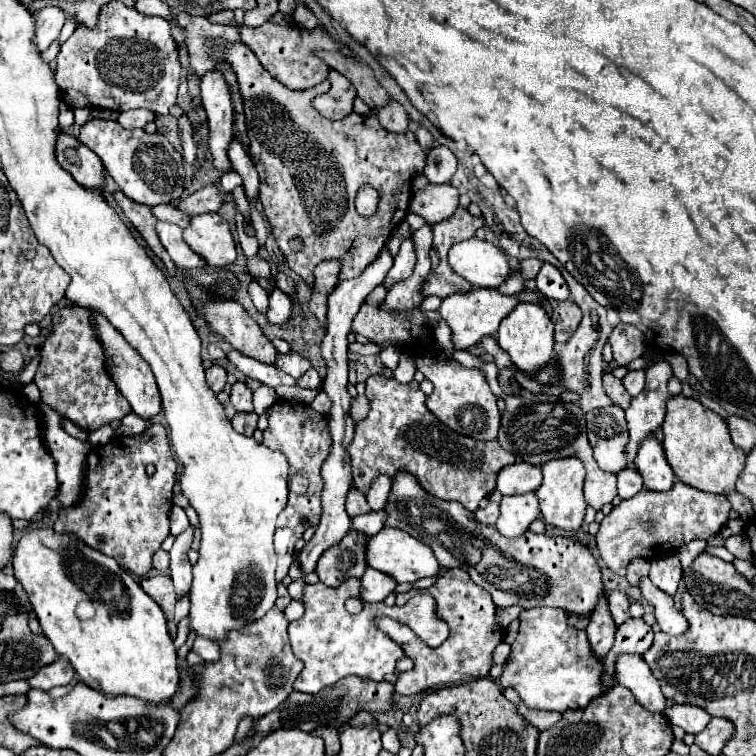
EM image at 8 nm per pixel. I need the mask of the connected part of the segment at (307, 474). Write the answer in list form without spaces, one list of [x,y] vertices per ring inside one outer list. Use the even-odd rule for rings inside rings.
[[[276,400],[268,408],[268,428],[264,432],[264,446],[280,450],[286,454],[290,464],[288,474],[288,506],[278,516],[276,534],[274,534],[274,546],[278,554],[278,570],[276,576],[280,580],[288,574],[288,568],[292,564],[292,554],[296,542],[302,538],[304,530],[308,526],[316,526],[320,520],[320,490],[322,490],[322,478],[320,478],[320,466],[330,450],[330,434],[328,434],[328,418],[324,414],[318,414],[310,410],[310,406],[300,402],[286,402]]]

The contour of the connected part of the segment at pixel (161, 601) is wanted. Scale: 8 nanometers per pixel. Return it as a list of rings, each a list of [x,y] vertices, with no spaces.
[[[158,574],[158,576],[144,578],[140,582],[140,586],[142,586],[142,590],[146,590],[146,594],[150,598],[156,598],[158,606],[164,610],[164,614],[168,618],[168,630],[176,638],[176,622],[174,622],[176,592],[174,592],[174,586],[172,586],[172,578],[168,574]]]

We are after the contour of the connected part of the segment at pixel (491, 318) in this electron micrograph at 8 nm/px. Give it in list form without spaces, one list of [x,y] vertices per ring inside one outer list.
[[[474,288],[470,290],[468,294],[454,294],[454,296],[448,296],[442,300],[442,306],[438,308],[440,316],[444,318],[444,322],[450,326],[452,330],[452,344],[456,350],[468,350],[472,346],[478,344],[478,340],[482,336],[494,336],[498,332],[498,326],[500,322],[506,318],[506,314],[512,312],[512,308],[520,302],[538,302],[542,308],[548,306],[548,298],[540,294],[540,290],[522,290],[520,294],[512,294],[512,296],[506,296],[498,290],[480,290],[480,288]]]

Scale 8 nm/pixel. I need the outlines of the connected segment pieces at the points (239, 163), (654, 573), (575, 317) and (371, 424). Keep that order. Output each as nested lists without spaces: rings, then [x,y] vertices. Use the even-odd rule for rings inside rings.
[[[230,142],[230,146],[228,146],[230,150],[228,150],[228,158],[230,158],[230,162],[232,162],[232,166],[234,166],[234,170],[242,176],[242,180],[244,180],[244,192],[246,192],[246,198],[248,200],[256,200],[258,198],[258,174],[256,174],[256,168],[254,168],[254,164],[252,164],[252,160],[248,158],[248,154],[246,154],[246,150],[242,148],[242,144],[240,142]]]
[[[670,552],[668,556],[658,556],[658,558],[650,560],[652,584],[658,586],[660,590],[668,592],[670,596],[674,596],[680,578],[682,578],[682,566],[680,566],[680,560],[674,552]]]
[[[556,302],[552,306],[552,316],[550,316],[552,324],[554,324],[554,332],[556,332],[556,342],[564,344],[570,340],[570,336],[576,332],[580,320],[582,320],[582,312],[574,302]]]
[[[370,376],[366,380],[366,396],[370,400],[370,414],[362,420],[356,422],[356,430],[354,430],[354,440],[348,446],[348,454],[350,454],[350,464],[352,464],[352,480],[354,486],[362,492],[366,492],[370,488],[370,482],[378,476],[378,474],[386,474],[386,476],[394,476],[398,470],[404,470],[404,462],[398,468],[398,460],[396,460],[396,452],[404,452],[404,426],[406,426],[406,470],[410,474],[414,474],[418,478],[418,482],[422,484],[424,490],[428,490],[432,496],[442,498],[442,500],[456,500],[460,502],[466,510],[474,512],[478,508],[478,502],[484,496],[490,496],[494,486],[496,486],[496,474],[500,468],[508,466],[514,462],[514,454],[504,450],[498,442],[476,442],[468,436],[456,434],[454,430],[450,430],[448,426],[444,426],[426,406],[424,400],[426,396],[422,394],[422,390],[418,388],[418,382],[410,382],[410,384],[400,384],[394,378],[386,378],[386,376]],[[390,422],[406,422],[402,424],[402,438],[396,438],[396,424],[392,428]]]

